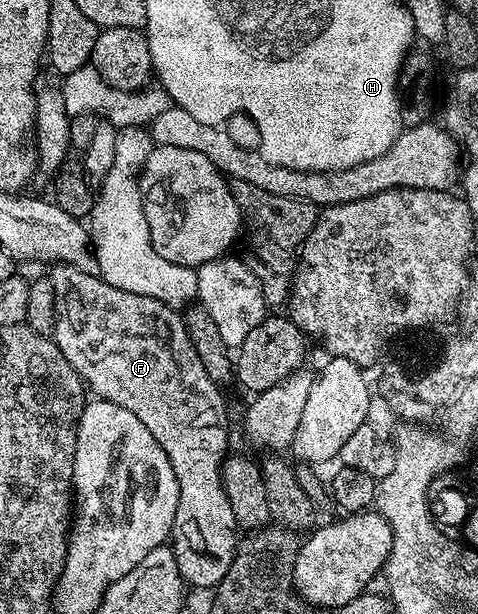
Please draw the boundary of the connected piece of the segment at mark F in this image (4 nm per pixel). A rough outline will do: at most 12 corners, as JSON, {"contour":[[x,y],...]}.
{"contour":[[55,264],[55,343],[152,431],[187,586],[240,530],[223,390],[177,308]]}

